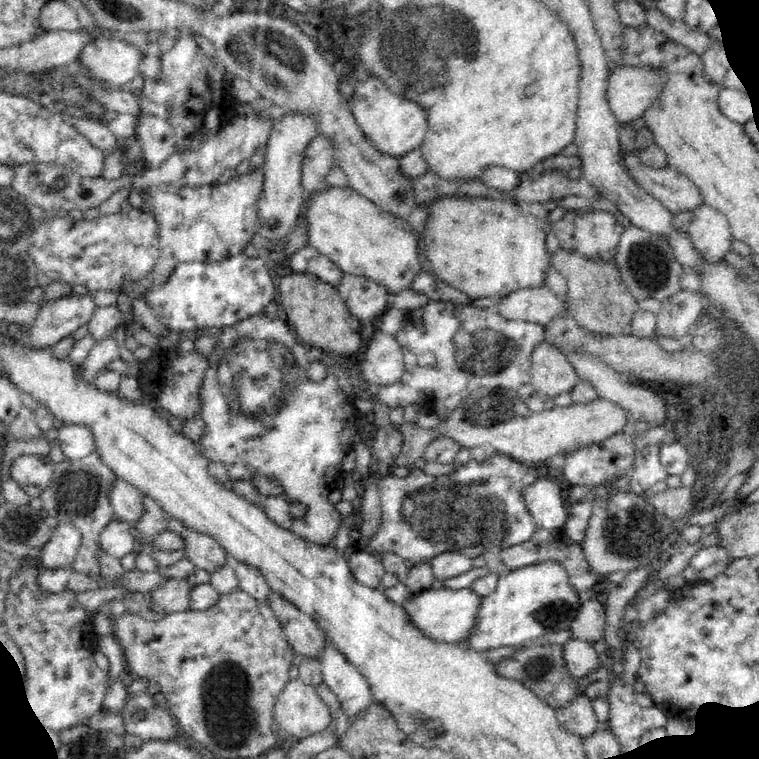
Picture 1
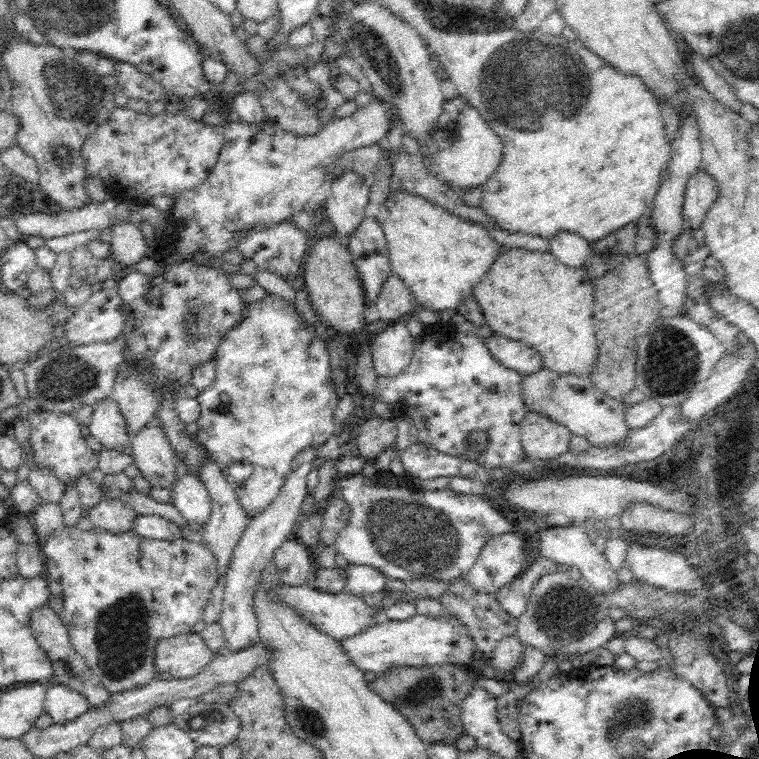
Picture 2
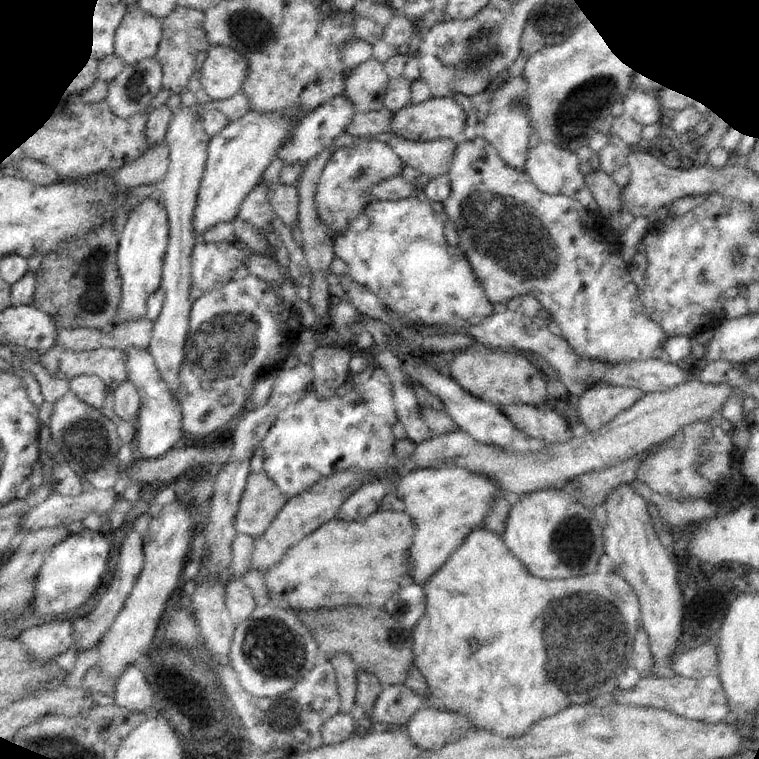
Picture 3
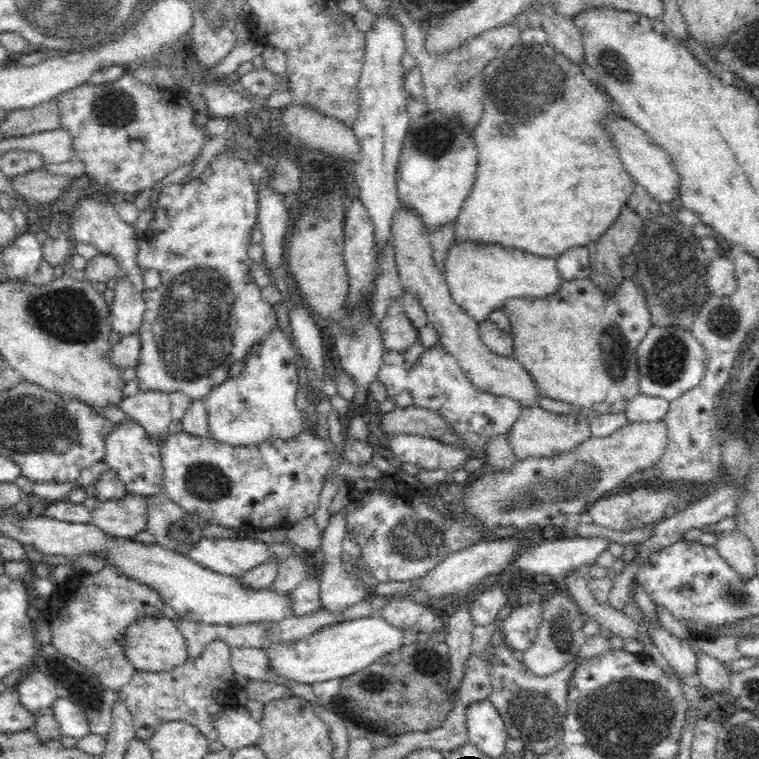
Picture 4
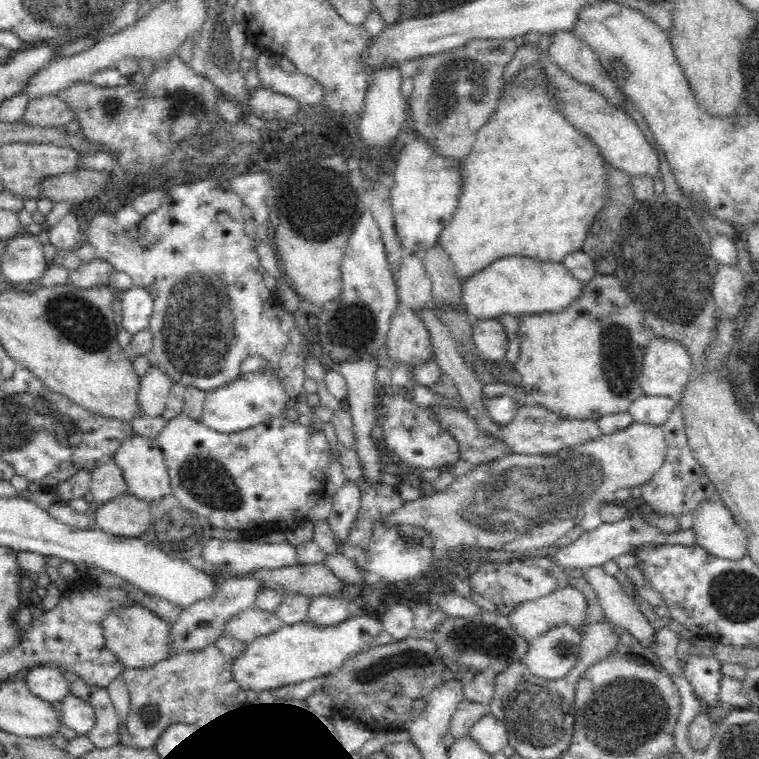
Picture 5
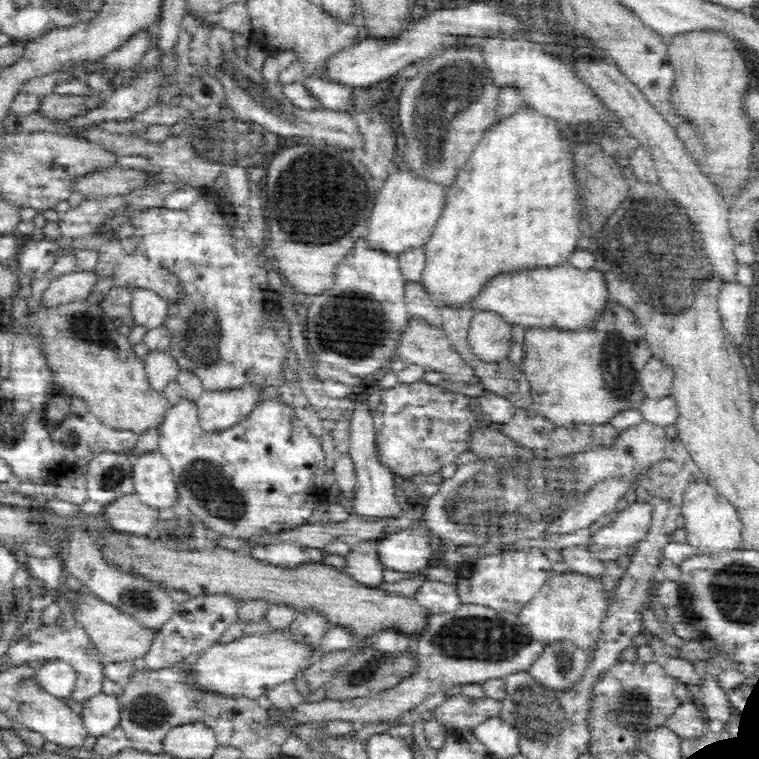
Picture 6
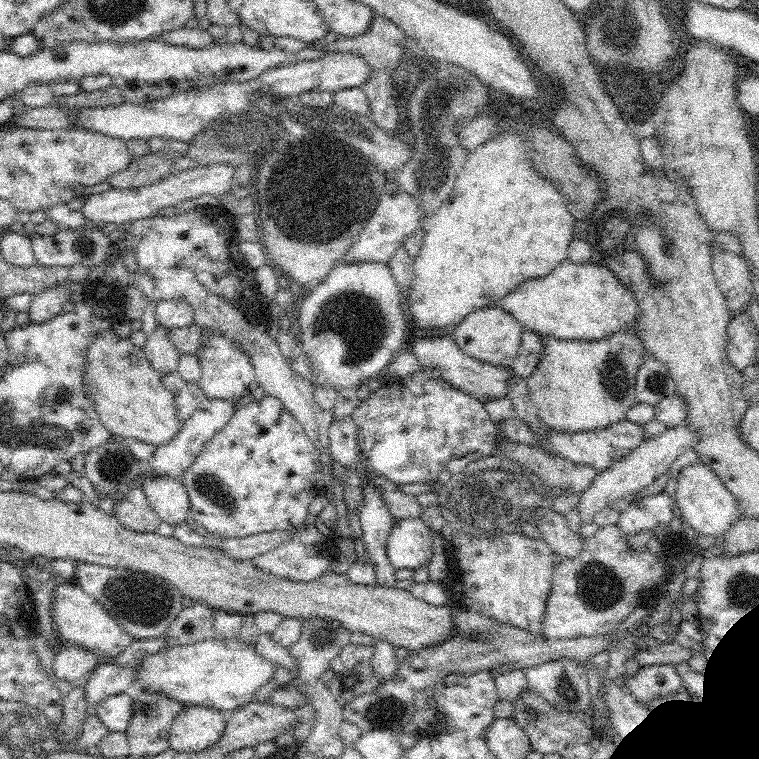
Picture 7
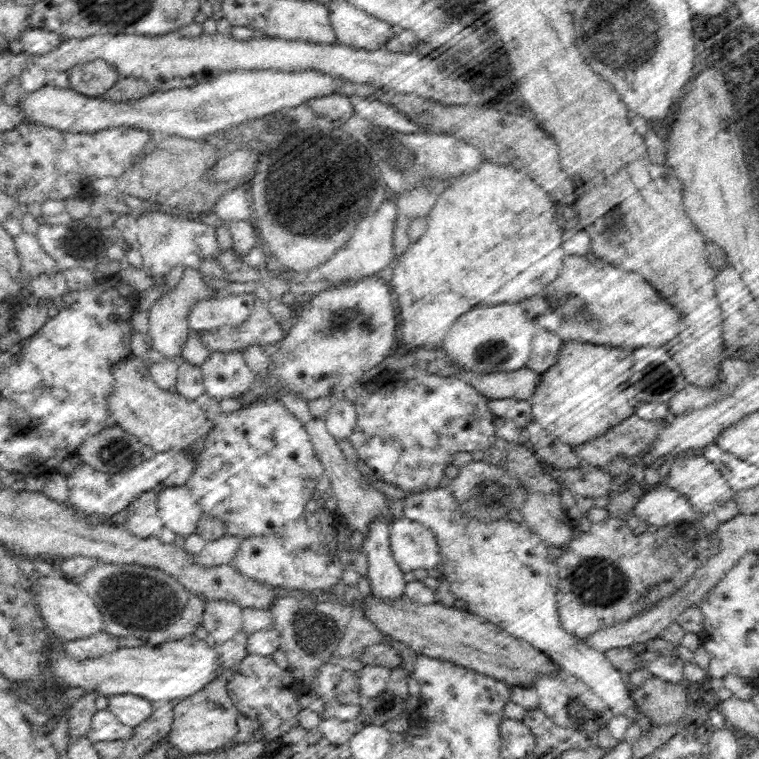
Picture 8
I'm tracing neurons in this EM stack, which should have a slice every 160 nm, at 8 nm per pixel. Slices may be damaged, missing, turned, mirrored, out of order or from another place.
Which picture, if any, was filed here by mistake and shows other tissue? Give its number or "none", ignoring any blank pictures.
none

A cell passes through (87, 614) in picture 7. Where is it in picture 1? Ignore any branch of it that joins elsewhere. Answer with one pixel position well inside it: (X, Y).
(300, 711)

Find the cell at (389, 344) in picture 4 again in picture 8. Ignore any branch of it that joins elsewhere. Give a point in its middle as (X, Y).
(521, 385)

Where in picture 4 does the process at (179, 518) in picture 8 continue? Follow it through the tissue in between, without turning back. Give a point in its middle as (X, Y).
(130, 451)

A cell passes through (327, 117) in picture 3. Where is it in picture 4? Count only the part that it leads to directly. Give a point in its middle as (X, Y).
(233, 557)

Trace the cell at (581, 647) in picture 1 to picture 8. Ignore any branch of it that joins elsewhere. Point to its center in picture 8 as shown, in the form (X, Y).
(518, 744)

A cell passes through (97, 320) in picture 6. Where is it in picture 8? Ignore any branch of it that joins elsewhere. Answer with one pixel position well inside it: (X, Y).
(167, 421)

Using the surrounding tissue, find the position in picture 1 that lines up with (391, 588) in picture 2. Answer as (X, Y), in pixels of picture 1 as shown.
(462, 571)

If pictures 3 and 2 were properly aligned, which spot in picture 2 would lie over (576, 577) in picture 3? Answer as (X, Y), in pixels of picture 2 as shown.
(474, 117)

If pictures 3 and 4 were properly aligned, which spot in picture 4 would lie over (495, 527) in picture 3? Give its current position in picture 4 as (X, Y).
(463, 212)

